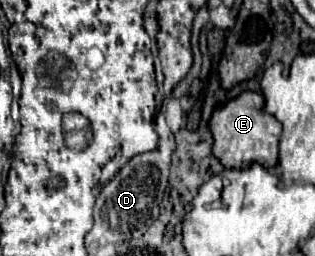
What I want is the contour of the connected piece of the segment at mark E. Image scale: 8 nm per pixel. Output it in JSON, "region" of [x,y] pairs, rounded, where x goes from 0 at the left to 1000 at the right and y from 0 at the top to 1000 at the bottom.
{"region":[[[765,359],[752,383],[727,391],[721,406],[708,406],[702,422],[689,422],[663,469],[663,508],[676,516],[676,609],[714,648],[714,656],[784,656],[797,633],[816,633],[841,656],[873,648],[879,641],[879,563],[886,563],[886,477],[854,453],[835,430],[835,375],[816,359]]]}

